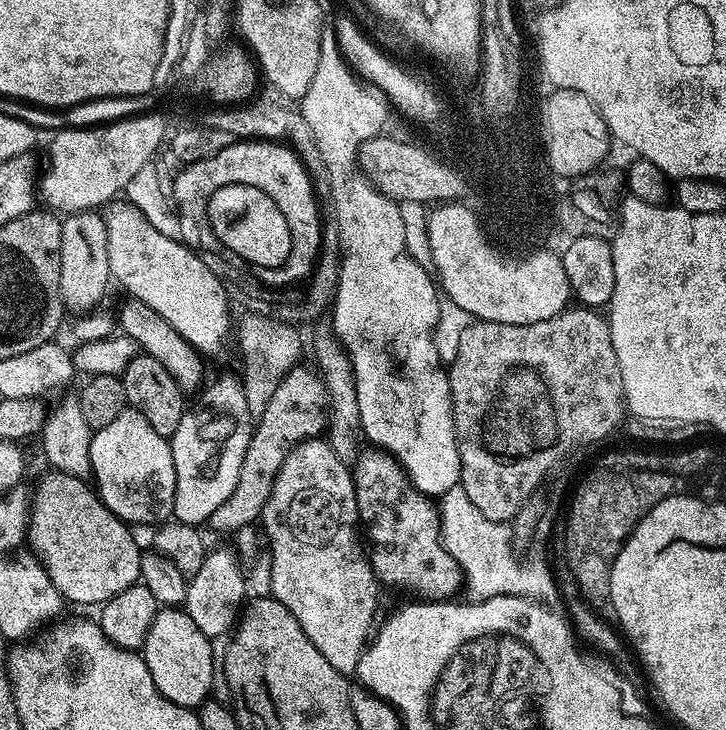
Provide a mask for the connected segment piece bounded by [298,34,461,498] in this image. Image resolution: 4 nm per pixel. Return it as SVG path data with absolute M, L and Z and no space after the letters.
M328 34L320 43L318 74L314 74L310 90L306 90L299 101L298 109L310 128L310 134L330 174L330 206L336 211L334 223L342 249L332 324L336 327L335 339L346 346L352 363L361 431L365 439L367 436L375 443L375 447L391 453L403 465L412 484L420 492L433 498L443 496L459 485L461 460L453 424L446 364L439 356L434 339L437 324L442 320L442 296L437 281L428 277L429 271L405 252L399 203L383 196L360 171L357 163L357 152L364 140L374 139L385 131L389 105L375 91L361 83L356 73L346 65L335 37Z

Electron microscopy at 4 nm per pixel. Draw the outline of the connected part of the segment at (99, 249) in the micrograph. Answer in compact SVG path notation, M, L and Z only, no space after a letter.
M89 210L67 215L60 226L59 236L59 288L60 298L65 307L72 313L82 314L93 311L108 284L111 272L109 270L109 254L106 246L106 226L103 217Z

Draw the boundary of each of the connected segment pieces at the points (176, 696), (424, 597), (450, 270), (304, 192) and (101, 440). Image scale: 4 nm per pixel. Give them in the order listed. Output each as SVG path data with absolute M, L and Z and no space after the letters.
M176 606L159 609L144 639L142 655L154 678L154 686L167 700L183 708L199 709L209 699L212 688L213 641Z
M368 520L372 536L379 541L376 551L370 555L372 571L377 581L388 588L409 592L409 597L424 602L444 602L462 588L462 573L456 559L444 549L440 541L440 520Z
M444 202L439 205L436 209L437 212L433 211L428 218L428 234L430 242L430 250L432 251L432 266L434 270L440 274L438 275L438 284L442 289L443 295L448 296L461 308L464 312L469 312L469 317L475 318L476 320L489 320L490 322L498 322L499 324L533 324L534 322L542 322L546 318L554 318L559 312L565 311L569 307L570 301L573 299L572 287L570 282L566 278L566 270L564 269L563 259L559 255L556 256L552 252L544 252L545 250L537 250L528 257L528 260L523 263L519 263L518 266L513 264L499 264L498 254L495 253L494 248L489 244L487 236L482 231L481 225L478 223L478 219L471 211L467 208L463 202Z
M245 139L226 146L213 157L185 163L180 169L182 170L177 174L172 188L170 184L170 199L181 222L180 240L186 247L196 250L199 249L199 244L210 240L207 211L209 198L222 186L241 184L262 190L262 194L274 198L274 206L282 210L282 218L286 218L286 226L289 227L289 261L312 262L320 255L321 205L312 189L308 172L287 143L273 142L271 139Z
M126 406L120 411L118 418L114 418L114 422L110 422L110 426L102 426L93 431L90 442L90 462L92 463L91 475L93 477L96 475L95 491L104 501L104 505L118 519L132 526L137 526L136 524L156 526L172 516L176 479L174 478L174 458L169 437L159 436L150 426L150 422L146 422L146 418L142 418L142 414L135 408Z

